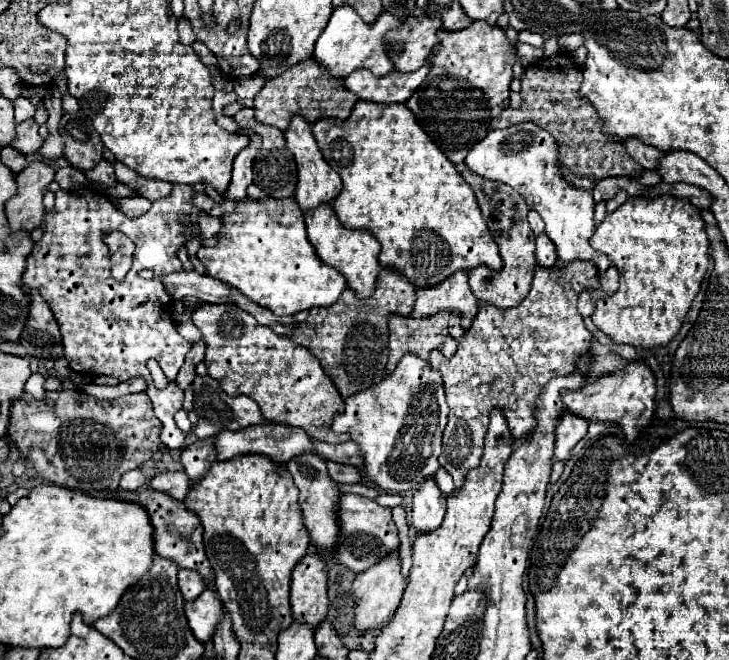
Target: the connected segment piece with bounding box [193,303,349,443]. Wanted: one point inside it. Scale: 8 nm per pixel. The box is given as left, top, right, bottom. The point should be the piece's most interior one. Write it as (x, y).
(287, 382)

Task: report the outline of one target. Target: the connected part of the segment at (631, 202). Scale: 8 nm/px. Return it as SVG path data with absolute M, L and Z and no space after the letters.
M671 195L657 199L629 197L627 203L605 217L605 221L595 229L595 235L589 243L599 253L605 253L621 275L619 291L597 301L595 305L595 313L591 315L595 327L617 345L627 343L643 349L665 347L679 333L691 301L699 293L701 281L709 267L709 241L699 209L691 203L685 203L685 199L673 199Z

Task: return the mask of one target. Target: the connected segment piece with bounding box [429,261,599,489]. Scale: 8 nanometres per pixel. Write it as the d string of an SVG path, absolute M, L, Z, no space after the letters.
M573 261L557 271L537 267L533 287L521 307L497 311L497 307L481 305L469 331L461 331L459 321L451 321L449 335L457 339L457 353L445 363L441 353L435 351L429 365L443 375L449 423L443 433L439 463L453 477L455 489L461 489L465 475L481 461L489 413L499 407L513 439L525 437L533 429L533 399L537 399L537 391L549 379L569 375L573 363L591 347L593 337L577 311L577 299L581 291L597 287L599 273L589 261Z

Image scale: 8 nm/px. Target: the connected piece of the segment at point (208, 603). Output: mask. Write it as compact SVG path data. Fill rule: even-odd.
M205 589L197 599L185 603L185 615L189 627L201 643L213 637L213 629L217 627L217 621L221 621L221 611L223 603L219 601L213 589Z

